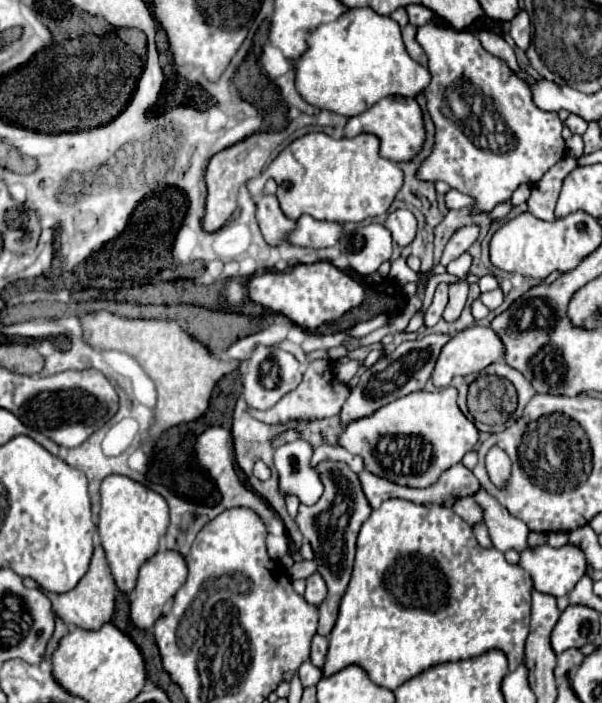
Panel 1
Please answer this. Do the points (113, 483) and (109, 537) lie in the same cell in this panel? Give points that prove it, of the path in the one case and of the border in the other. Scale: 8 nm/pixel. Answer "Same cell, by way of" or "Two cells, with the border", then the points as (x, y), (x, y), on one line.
Same cell, by way of (112, 503), (116, 526)

